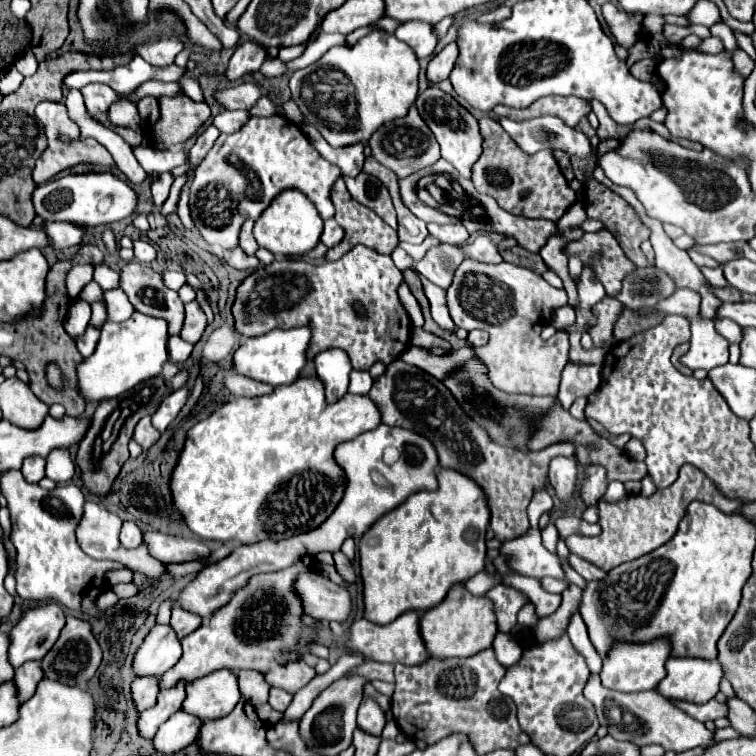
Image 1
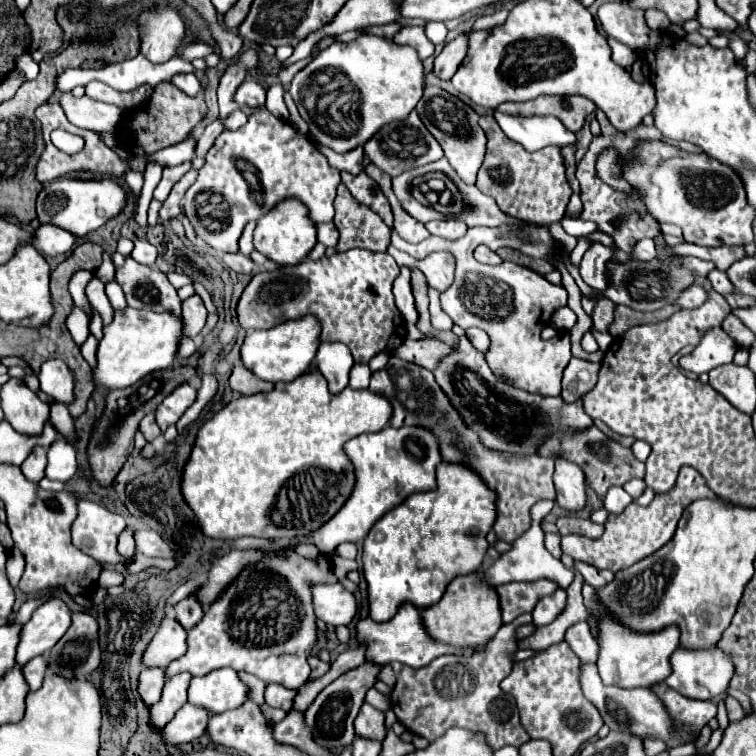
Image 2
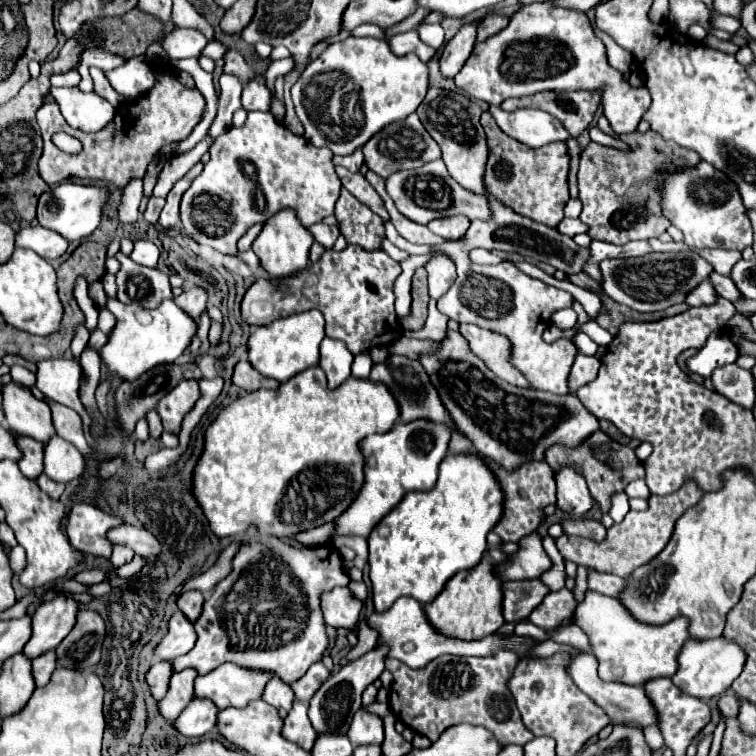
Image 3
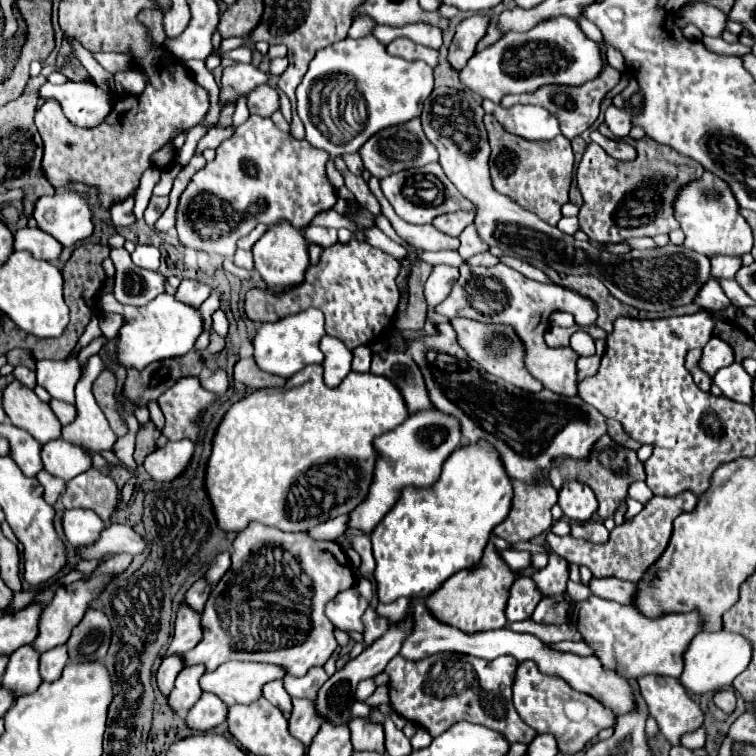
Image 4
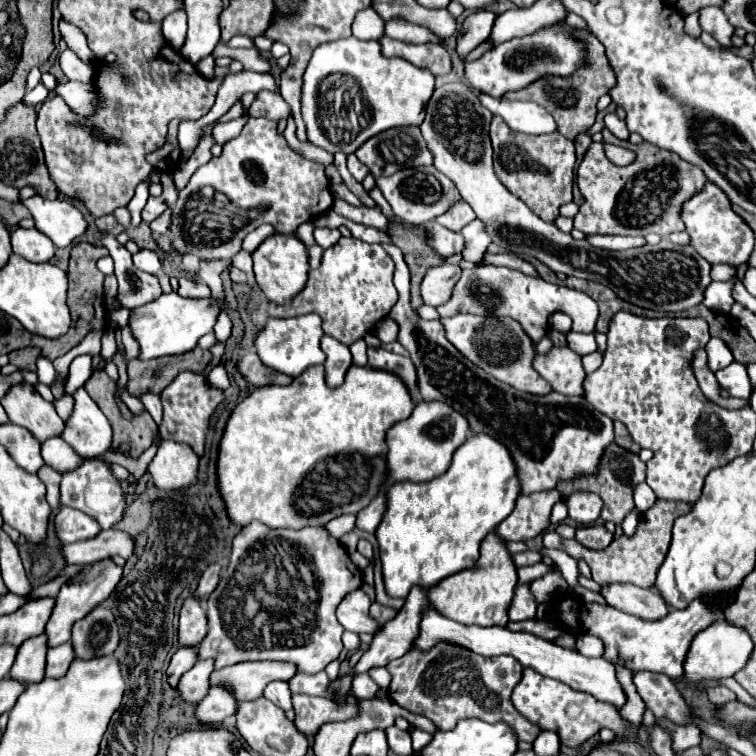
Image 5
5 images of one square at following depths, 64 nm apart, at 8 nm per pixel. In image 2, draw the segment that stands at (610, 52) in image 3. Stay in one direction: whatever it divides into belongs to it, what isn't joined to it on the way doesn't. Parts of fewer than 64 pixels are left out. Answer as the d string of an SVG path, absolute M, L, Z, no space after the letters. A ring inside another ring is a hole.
M608 37L607 40L612 50L612 59L616 62L616 64L623 68L629 68L638 59L637 53L627 46L611 37Z

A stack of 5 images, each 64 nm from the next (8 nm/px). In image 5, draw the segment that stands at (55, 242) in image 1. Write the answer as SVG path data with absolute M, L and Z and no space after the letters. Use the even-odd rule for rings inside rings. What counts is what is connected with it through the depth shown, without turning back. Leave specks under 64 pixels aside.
M16 228L12 234L12 250L30 262L48 262L56 254L56 246L36 228Z

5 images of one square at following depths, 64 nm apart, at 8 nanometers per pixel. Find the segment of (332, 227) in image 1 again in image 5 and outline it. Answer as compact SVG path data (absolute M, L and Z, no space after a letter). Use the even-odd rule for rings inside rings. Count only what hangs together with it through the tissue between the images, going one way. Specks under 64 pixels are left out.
M316 228L314 230L314 240L316 244L320 244L322 248L330 248L338 242L340 232L338 230L330 230L330 228Z

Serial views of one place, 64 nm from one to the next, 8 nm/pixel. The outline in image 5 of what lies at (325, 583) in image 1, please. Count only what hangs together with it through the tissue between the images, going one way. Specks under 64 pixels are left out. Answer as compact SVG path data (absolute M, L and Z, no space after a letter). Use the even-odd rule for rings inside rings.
M356 590L344 596L344 600L338 604L336 618L348 632L372 634L376 632L376 622L368 616L368 608L370 608L370 598L362 590Z

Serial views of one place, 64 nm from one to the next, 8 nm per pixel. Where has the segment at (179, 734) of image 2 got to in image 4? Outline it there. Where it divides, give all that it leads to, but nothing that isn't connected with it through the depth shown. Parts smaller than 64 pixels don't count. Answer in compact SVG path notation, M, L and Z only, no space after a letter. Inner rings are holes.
M204 692L200 700L188 710L186 714L186 726L196 732L208 732L213 730L218 734L223 734L230 740L234 740L228 732L226 724L226 704L214 696Z

